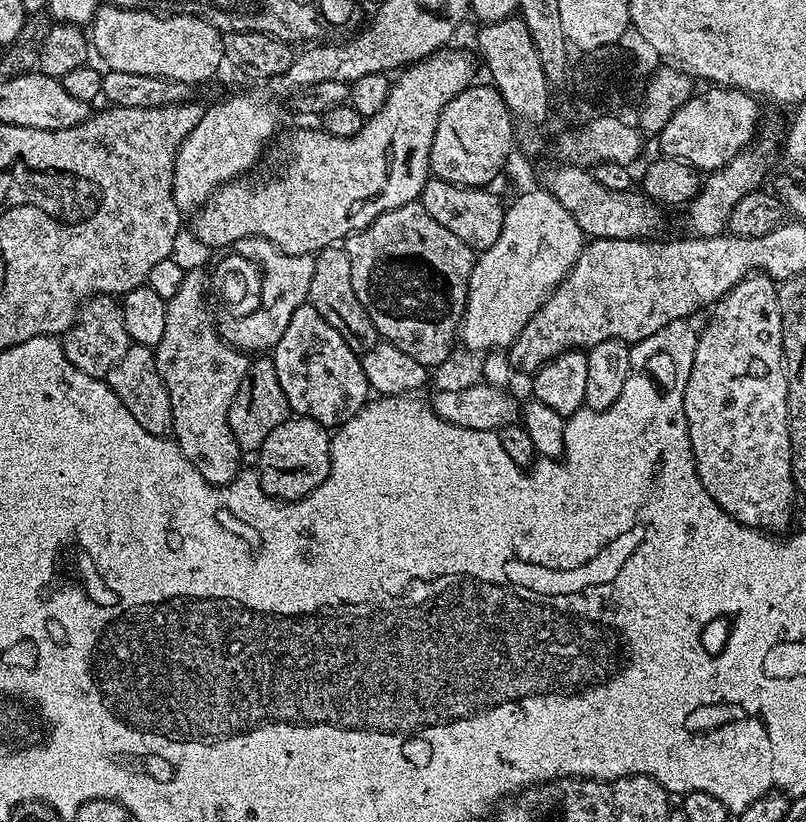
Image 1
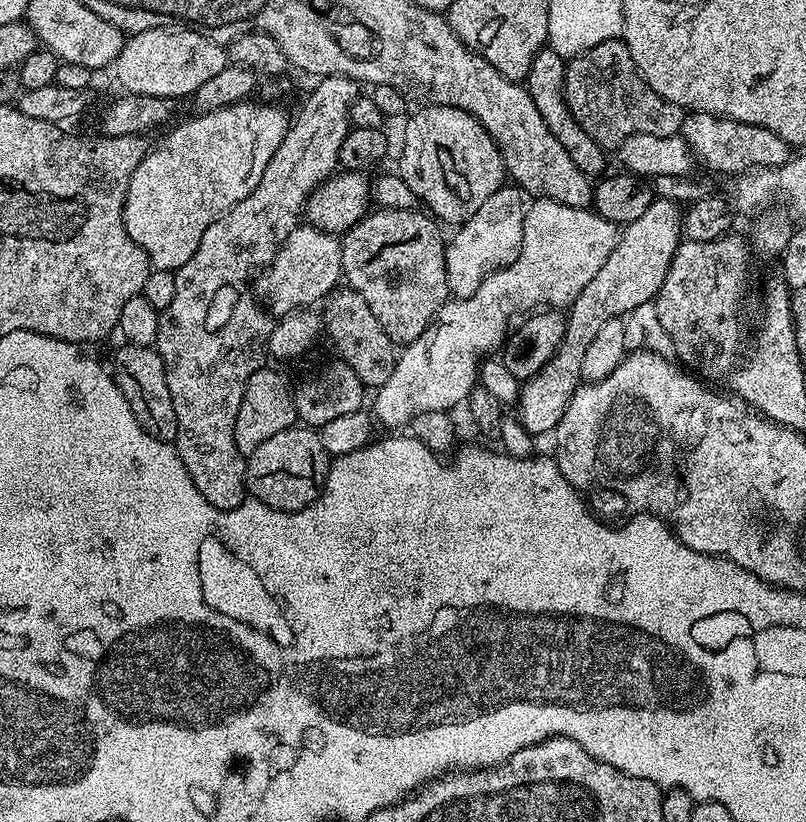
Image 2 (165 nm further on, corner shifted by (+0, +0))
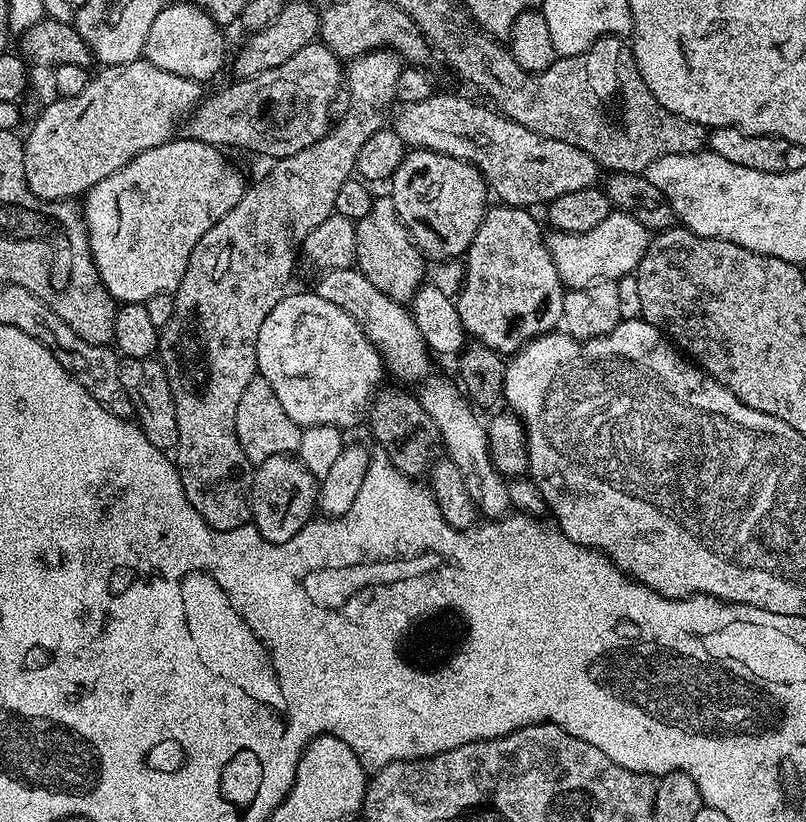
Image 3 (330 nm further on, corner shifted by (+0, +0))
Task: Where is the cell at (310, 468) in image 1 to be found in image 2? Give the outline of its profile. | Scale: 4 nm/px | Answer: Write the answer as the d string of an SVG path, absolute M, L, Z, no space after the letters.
M293 426L282 430L282 434L274 434L274 438L266 438L266 442L258 446L258 450L254 450L246 457L244 483L251 499L260 500L266 506L278 509L279 512L297 512L307 504L313 504L320 497L329 467L330 457L326 446L322 446L319 431L311 426Z

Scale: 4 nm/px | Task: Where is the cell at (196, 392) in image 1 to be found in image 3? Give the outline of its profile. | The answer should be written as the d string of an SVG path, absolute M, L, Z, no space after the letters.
M391 50L367 52L361 56L351 57L346 64L348 109L345 110L344 117L337 124L335 121L329 127L328 132L318 142L314 142L314 146L306 146L306 150L298 150L298 154L290 154L286 158L275 161L271 165L272 169L268 172L268 176L272 180L260 180L253 188L251 185L245 191L244 197L238 202L238 206L234 206L234 210L227 212L221 220L214 222L214 226L210 226L210 230L206 230L206 234L202 234L202 239L199 240L198 246L194 246L194 254L190 254L190 262L186 262L186 274L182 274L182 282L174 293L176 302L174 314L170 318L168 325L160 333L158 359L164 365L164 369L168 371L168 381L172 387L172 397L174 398L174 406L178 414L178 442L174 449L174 463L180 475L182 490L186 490L186 498L190 502L190 506L194 506L194 510L198 510L198 514L202 514L204 521L212 528L229 532L235 528L245 527L249 523L252 514L250 497L252 494L252 473L254 466L246 458L246 454L238 442L236 415L238 414L238 401L241 400L242 393L246 391L246 386L250 386L250 382L258 374L256 367L258 330L262 330L262 322L268 318L270 310L274 310L274 306L278 306L278 302L283 296L288 295L290 291L290 285L288 283L291 282L292 271L296 268L295 256L298 256L297 249L296 252L292 249L292 224L297 224L301 230L307 230L318 226L318 222L326 222L326 218L330 218L335 213L338 190L341 189L344 182L354 176L358 150L362 150L362 145L373 134L378 134L380 128L385 127L387 120L384 119L387 118L388 111L390 111L389 116L393 111L392 104L395 105L397 103L396 87L398 86L398 74L400 73L401 67L402 61L400 57Z

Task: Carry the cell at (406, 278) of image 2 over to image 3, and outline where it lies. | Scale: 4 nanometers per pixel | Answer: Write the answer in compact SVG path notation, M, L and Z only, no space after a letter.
M373 199L369 213L361 220L355 221L356 225L356 263L355 267L382 294L391 300L401 302L411 301L421 284L425 283L424 263L426 257L412 240L408 228L400 221L391 199Z

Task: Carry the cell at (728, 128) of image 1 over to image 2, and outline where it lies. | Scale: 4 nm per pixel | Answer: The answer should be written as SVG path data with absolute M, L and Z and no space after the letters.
M688 112L682 129L684 140L693 157L714 172L747 174L762 168L779 168L790 158L790 146L774 130L731 120L705 112Z

